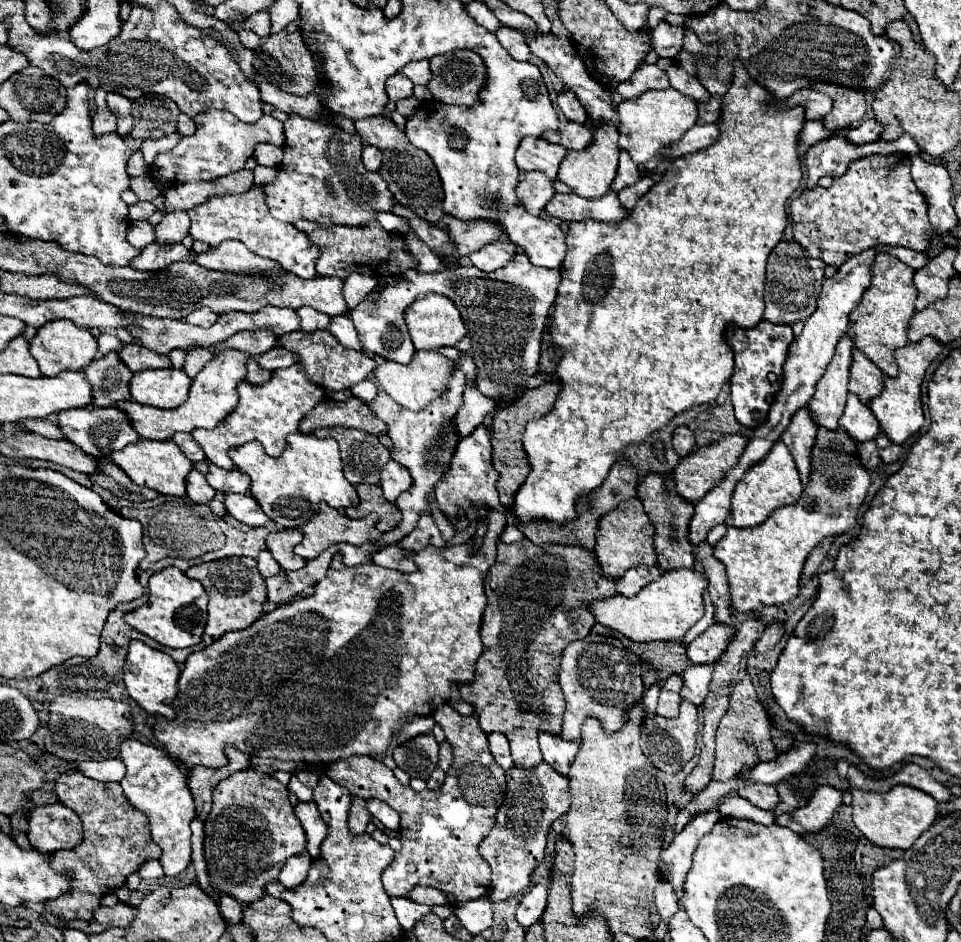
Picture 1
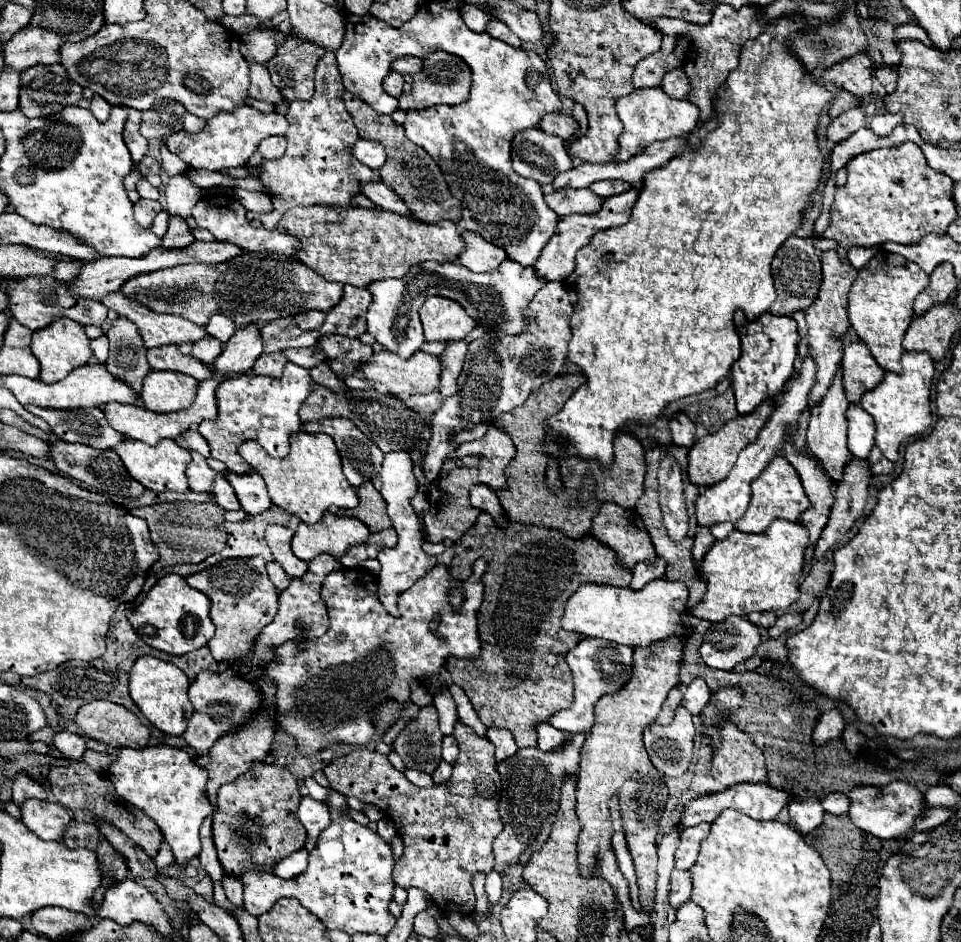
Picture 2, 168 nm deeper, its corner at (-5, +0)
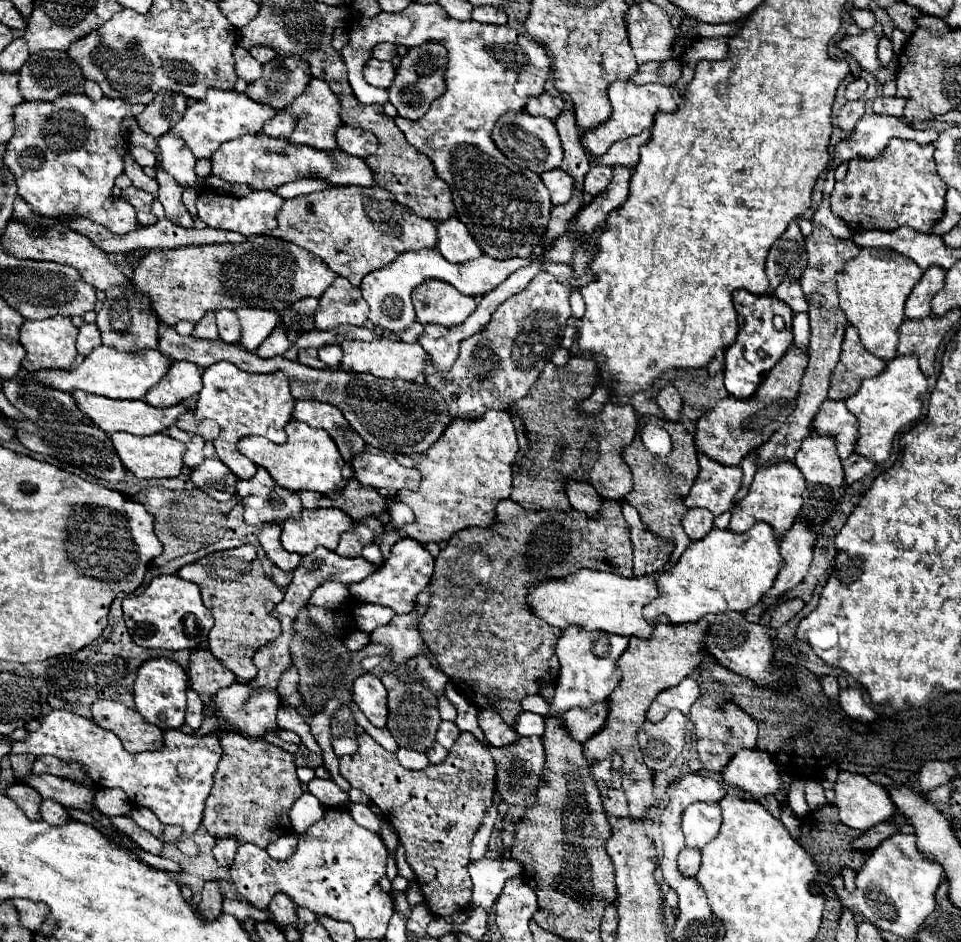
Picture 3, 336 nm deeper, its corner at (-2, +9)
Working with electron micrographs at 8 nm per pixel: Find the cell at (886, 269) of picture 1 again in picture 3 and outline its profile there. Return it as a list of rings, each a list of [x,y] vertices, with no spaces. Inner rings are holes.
[[[861,249],[861,253],[847,261],[837,273],[839,301],[849,323],[857,327],[861,343],[873,355],[891,361],[897,355],[897,329],[905,319],[903,307],[913,289],[921,279],[923,271],[901,253],[891,249]]]

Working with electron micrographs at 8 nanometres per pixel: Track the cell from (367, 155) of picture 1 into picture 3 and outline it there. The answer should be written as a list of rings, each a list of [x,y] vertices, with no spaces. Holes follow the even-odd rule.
[[[341,125],[335,131],[335,139],[337,139],[337,145],[341,151],[355,155],[355,157],[361,157],[361,159],[373,155],[375,149],[379,147],[379,141],[373,133],[363,131],[363,129],[353,129],[347,125]]]

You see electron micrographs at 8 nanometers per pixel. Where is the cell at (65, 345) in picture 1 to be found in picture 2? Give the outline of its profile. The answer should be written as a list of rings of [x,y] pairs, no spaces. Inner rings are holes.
[[[58,318],[50,326],[46,326],[44,330],[34,332],[30,348],[32,348],[32,352],[38,358],[40,368],[42,368],[40,370],[40,380],[48,382],[48,384],[62,380],[72,368],[88,364],[88,360],[94,354],[92,348],[90,348],[90,338],[84,332],[84,326],[80,326],[78,322],[74,322],[70,318]]]

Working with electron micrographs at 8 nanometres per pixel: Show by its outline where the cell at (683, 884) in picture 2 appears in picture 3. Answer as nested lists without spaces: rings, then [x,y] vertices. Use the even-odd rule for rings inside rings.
[[[683,849],[679,853],[679,871],[687,877],[695,877],[697,871],[699,871],[699,865],[701,865],[701,851],[699,849]]]

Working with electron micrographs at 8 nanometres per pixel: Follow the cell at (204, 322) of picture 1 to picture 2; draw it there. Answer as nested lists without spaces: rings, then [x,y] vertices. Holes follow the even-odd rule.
[[[214,314],[214,318],[210,318],[206,324],[206,332],[210,336],[218,338],[220,342],[228,342],[230,336],[234,334],[234,330],[236,330],[234,322],[230,322],[230,318],[226,318],[222,314]]]

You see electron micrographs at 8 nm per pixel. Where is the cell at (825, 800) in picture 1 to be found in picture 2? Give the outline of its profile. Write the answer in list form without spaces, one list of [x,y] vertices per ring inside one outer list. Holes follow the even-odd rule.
[[[794,798],[790,804],[790,826],[800,834],[808,834],[822,824],[824,808],[818,800],[798,800]]]

